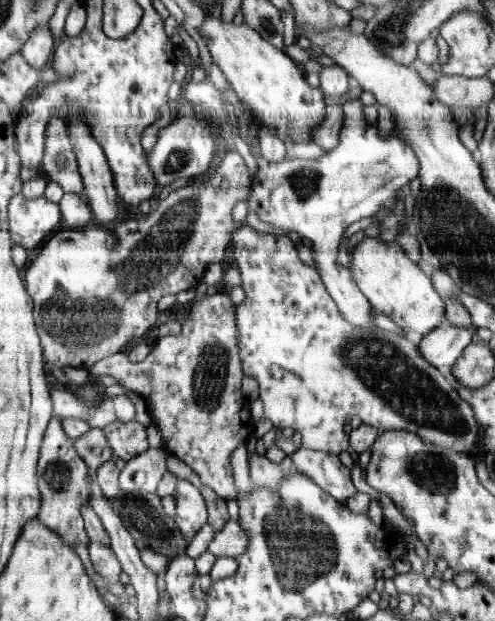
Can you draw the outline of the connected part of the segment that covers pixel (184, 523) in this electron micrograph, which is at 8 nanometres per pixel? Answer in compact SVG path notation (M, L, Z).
M179 479L175 498L175 525L181 530L186 539L186 548L193 536L208 521L208 513L205 498L200 489L185 479Z

